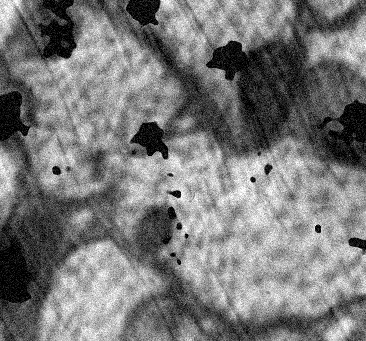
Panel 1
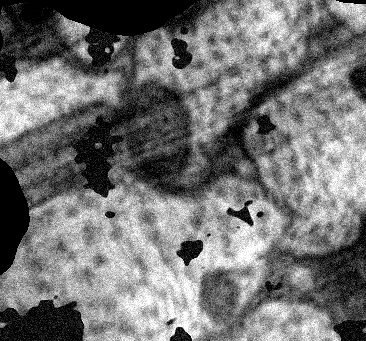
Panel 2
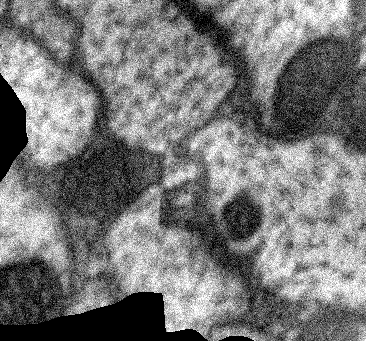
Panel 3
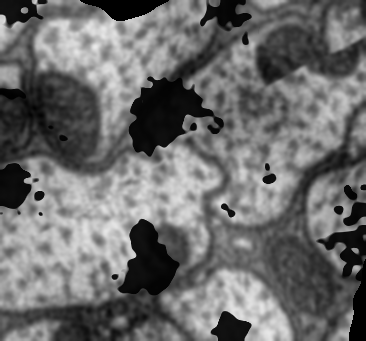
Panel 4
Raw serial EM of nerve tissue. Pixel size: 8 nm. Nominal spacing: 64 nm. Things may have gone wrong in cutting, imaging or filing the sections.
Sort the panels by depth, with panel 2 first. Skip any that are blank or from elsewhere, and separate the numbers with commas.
2, 1, 4, 3

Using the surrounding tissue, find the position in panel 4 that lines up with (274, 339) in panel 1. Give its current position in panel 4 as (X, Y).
(52, 332)

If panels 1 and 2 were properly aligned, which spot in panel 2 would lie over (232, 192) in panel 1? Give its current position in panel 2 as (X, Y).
(143, 239)

